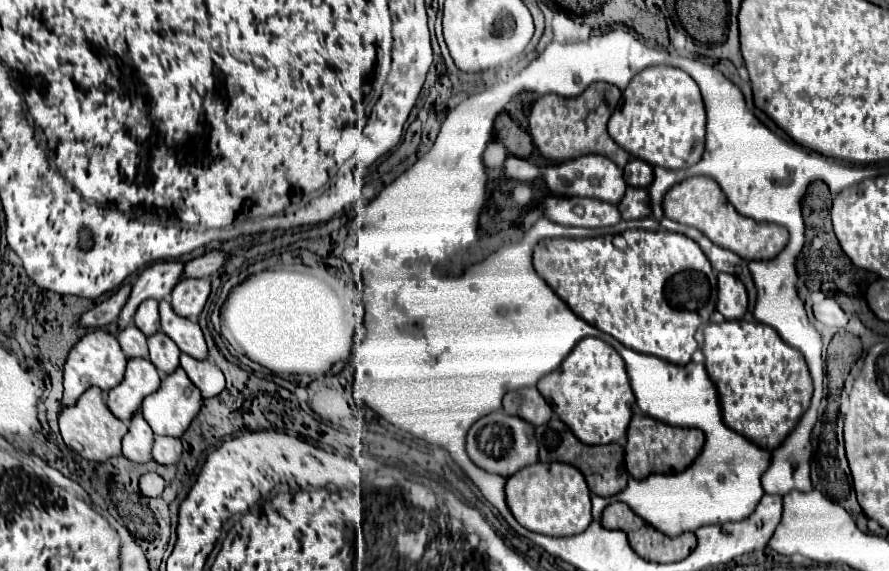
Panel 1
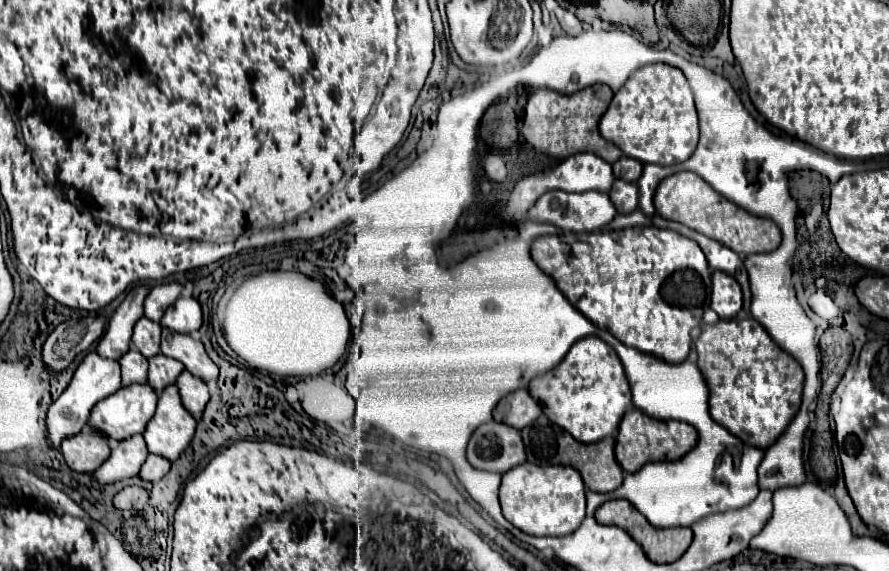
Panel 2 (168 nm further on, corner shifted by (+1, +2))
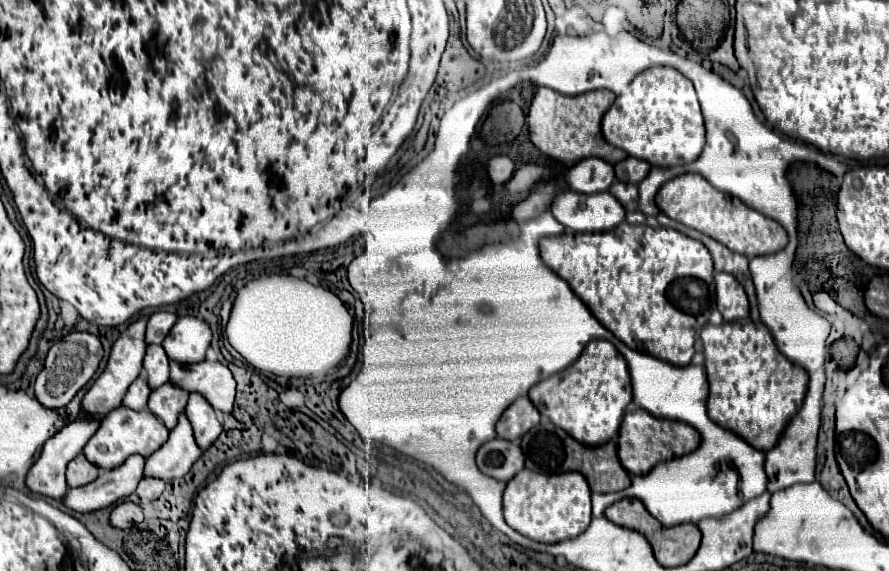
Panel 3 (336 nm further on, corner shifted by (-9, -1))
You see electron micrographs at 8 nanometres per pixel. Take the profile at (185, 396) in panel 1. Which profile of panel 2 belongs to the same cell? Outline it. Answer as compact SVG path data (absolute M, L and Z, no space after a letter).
M172 384L170 388L162 390L158 398L158 408L150 418L150 424L146 424L144 432L148 450L174 462L190 444L194 430L194 416L182 406L178 386Z

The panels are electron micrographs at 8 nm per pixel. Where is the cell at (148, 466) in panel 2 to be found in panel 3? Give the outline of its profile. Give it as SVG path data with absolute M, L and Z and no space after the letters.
M144 479L144 481L138 483L134 493L144 503L144 501L158 499L162 495L162 491L164 491L164 481L160 481L160 479Z

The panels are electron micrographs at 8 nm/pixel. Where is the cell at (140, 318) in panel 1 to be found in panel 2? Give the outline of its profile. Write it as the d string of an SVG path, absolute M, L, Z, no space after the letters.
M138 320L134 326L134 336L132 336L132 346L140 350L146 358L154 356L160 352L160 324L154 324L154 320Z

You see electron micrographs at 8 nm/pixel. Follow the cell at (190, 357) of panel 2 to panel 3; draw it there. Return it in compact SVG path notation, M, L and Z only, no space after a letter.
M202 361L196 365L178 365L170 363L170 383L188 391L200 393L216 411L232 413L236 381L230 369L222 363Z

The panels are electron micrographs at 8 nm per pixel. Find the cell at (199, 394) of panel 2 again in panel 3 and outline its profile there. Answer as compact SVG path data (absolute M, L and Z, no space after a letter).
M190 395L186 405L186 417L194 429L194 439L202 451L206 451L222 433L222 427L216 419L216 411L200 395Z

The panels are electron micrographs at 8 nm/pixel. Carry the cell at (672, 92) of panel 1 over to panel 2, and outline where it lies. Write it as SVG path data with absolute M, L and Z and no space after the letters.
M668 64L638 68L614 94L610 108L600 120L600 134L628 158L644 164L672 166L686 162L698 146L698 114L684 72Z

